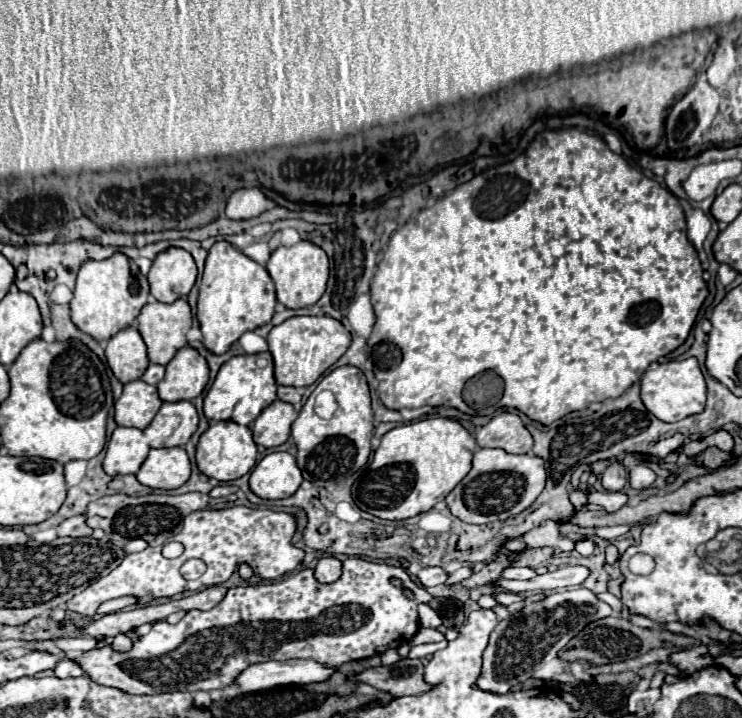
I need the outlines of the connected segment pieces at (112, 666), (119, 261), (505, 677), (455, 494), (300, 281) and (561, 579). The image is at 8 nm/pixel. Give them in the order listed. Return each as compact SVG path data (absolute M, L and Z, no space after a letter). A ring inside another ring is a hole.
M347 557L343 561L343 575L339 581L323 585L313 577L311 569L303 569L279 583L271 585L247 585L233 587L225 599L209 611L189 611L179 623L169 625L167 621L153 623L147 635L133 641L129 651L115 651L111 645L83 651L73 657L73 661L99 685L117 687L135 695L157 695L165 691L211 691L219 687L229 687L237 673L241 673L251 663L263 661L289 661L289 659L313 659L325 667L339 667L349 661L367 659L381 655L387 649L409 643L419 631L417 603L431 601L433 597L415 583L405 569L389 563L373 563L363 557ZM391 577L399 577L405 587L415 593L415 599L407 599L401 589L389 583Z
M113 253L107 259L95 261L89 259L79 267L77 283L73 289L71 299L71 321L87 335L95 337L97 341L111 339L117 331L133 325L141 307L149 301L149 285L139 283L141 273L137 271L135 263L123 255Z
M575 589L563 593L551 593L541 601L527 601L525 607L513 613L509 619L497 623L491 631L487 649L483 653L483 671L477 685L483 691L507 693L517 683L533 677L533 671L551 659L557 657L557 651L563 649L569 639L575 635L575 629L583 629L587 623L613 615L613 609L597 599L589 589Z
M479 447L473 455L473 467L463 481L445 497L451 513L465 523L495 523L525 511L543 491L547 481L545 461L537 455L513 455L505 449Z
M299 241L291 247L283 247L283 245L277 247L271 253L267 271L275 281L277 301L289 309L299 309L299 307L315 305L325 293L325 283L329 277L329 259L327 259L327 253L319 249L319 245L311 241Z
M571 565L571 567L563 567L557 569L555 573L547 573L547 575L539 575L535 579L523 581L523 593L537 593L537 591L549 591L549 589L557 589L557 587L571 587L571 585L581 585L589 575L589 569L579 567L579 565Z

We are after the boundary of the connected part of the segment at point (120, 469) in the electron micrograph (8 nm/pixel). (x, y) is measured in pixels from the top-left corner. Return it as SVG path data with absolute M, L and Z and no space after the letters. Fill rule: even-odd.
M117 427L107 443L103 469L107 475L129 475L137 473L147 459L149 445L141 429Z

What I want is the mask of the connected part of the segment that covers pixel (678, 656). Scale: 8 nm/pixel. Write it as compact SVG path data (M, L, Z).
M695 647L693 651L677 651L673 657L671 657L671 663L679 669L685 671L685 675L691 675L703 667L709 667L709 665L715 665L713 661L713 655L707 653L707 647Z

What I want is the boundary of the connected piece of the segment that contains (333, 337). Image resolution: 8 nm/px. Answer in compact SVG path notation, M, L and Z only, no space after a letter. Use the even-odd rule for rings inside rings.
M289 317L275 325L267 335L269 351L275 359L275 379L279 385L313 385L351 345L351 333L333 317Z

